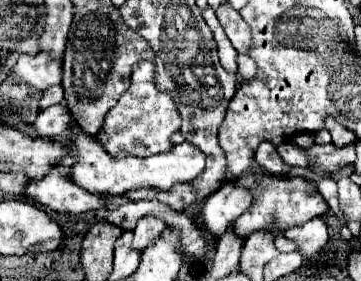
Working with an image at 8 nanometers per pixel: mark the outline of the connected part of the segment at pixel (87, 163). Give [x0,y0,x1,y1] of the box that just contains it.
[64,120,206,196]

